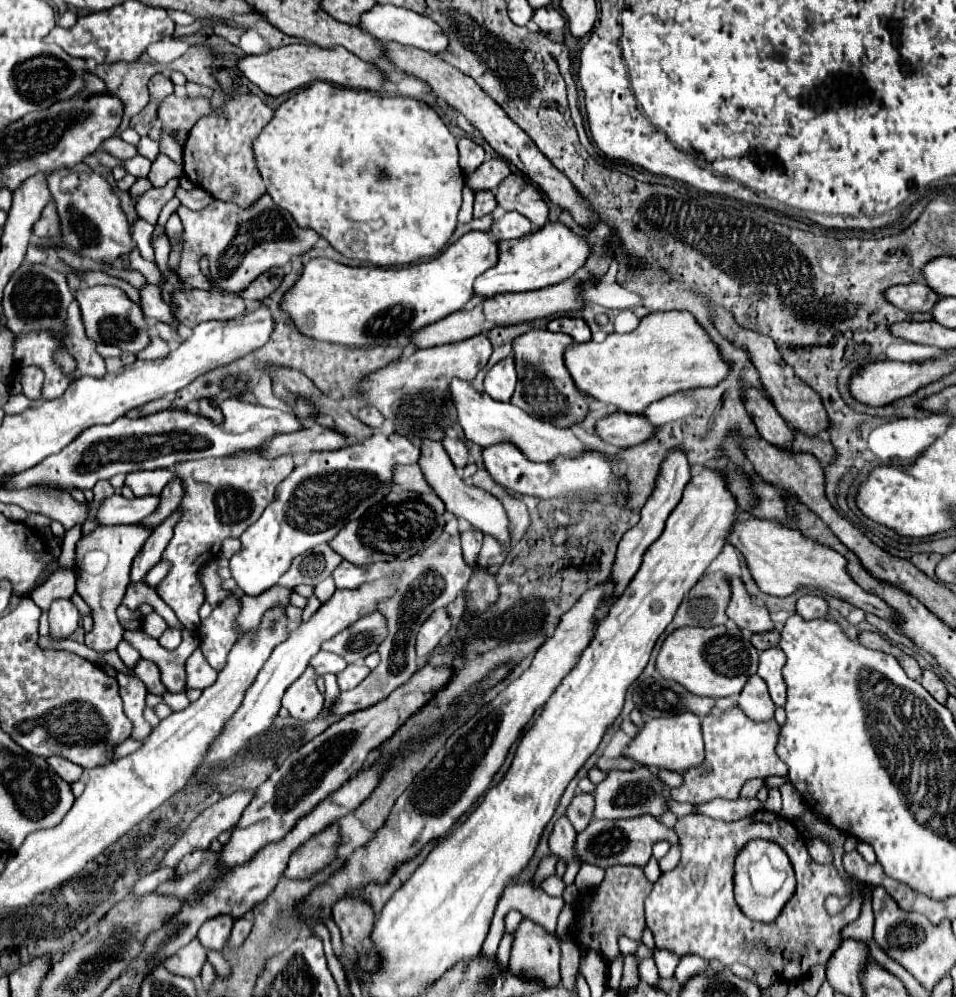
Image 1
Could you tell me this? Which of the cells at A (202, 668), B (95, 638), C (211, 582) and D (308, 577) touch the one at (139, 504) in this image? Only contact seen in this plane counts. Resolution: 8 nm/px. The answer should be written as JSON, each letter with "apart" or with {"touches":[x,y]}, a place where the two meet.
{"A":"apart","B":{"touches":[120,524]},"C":"apart","D":"apart"}

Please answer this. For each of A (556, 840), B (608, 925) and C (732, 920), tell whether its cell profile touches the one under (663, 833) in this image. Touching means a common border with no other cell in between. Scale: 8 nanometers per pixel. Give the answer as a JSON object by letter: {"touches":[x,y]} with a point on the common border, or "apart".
{"A":{"touches":[575,848]},"B":{"touches":[625,864]},"C":{"touches":[677,835]}}

